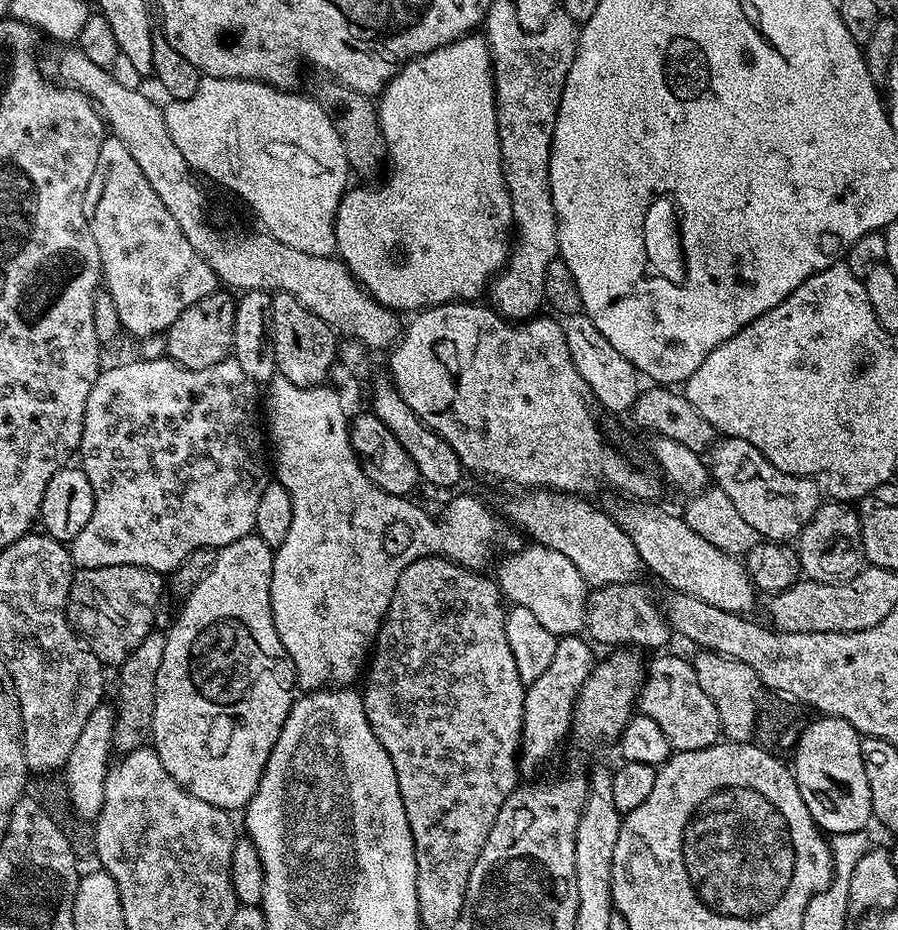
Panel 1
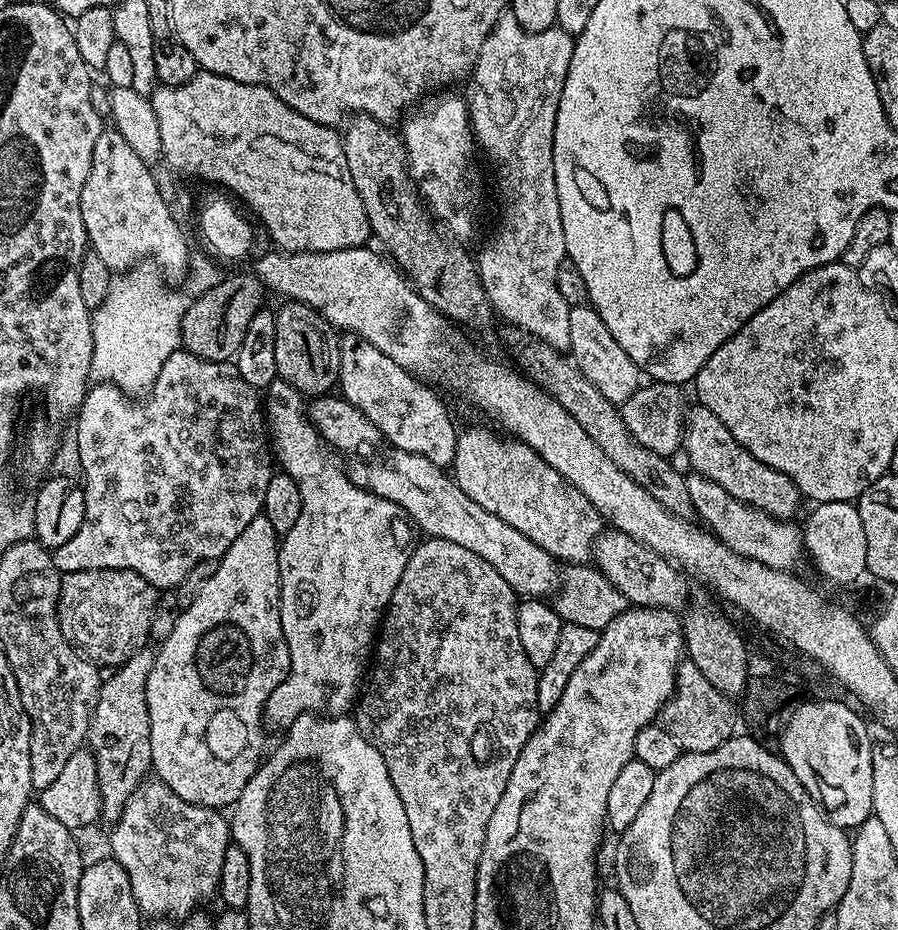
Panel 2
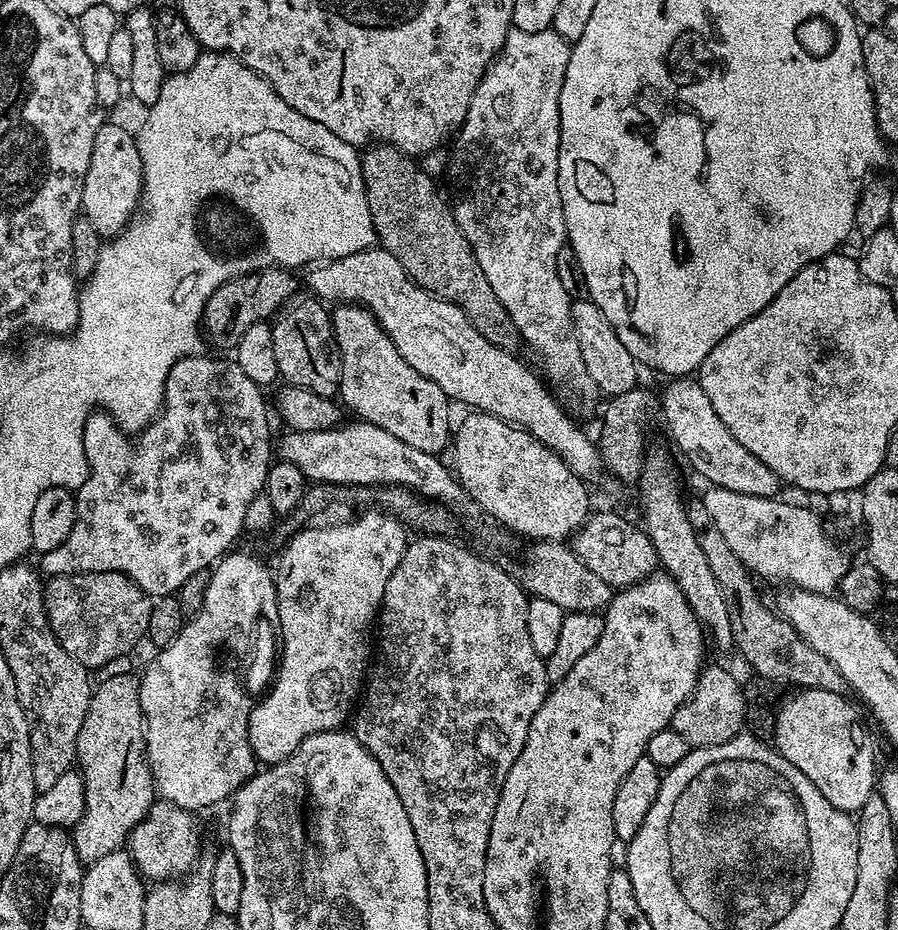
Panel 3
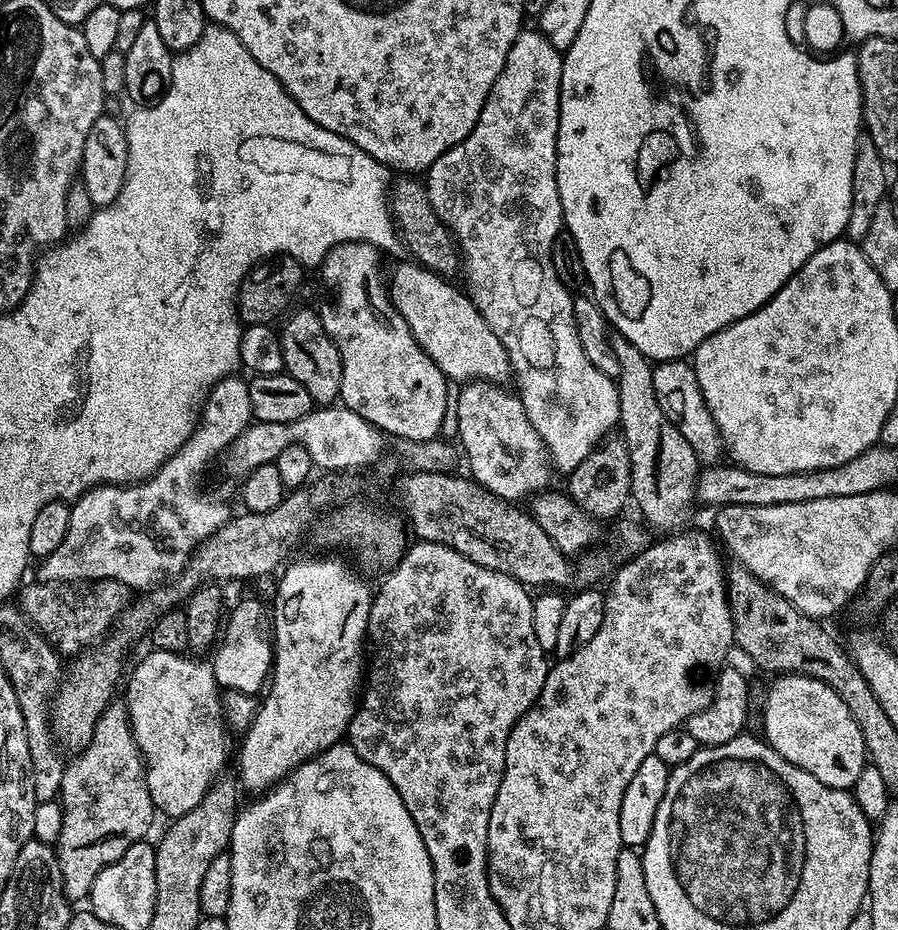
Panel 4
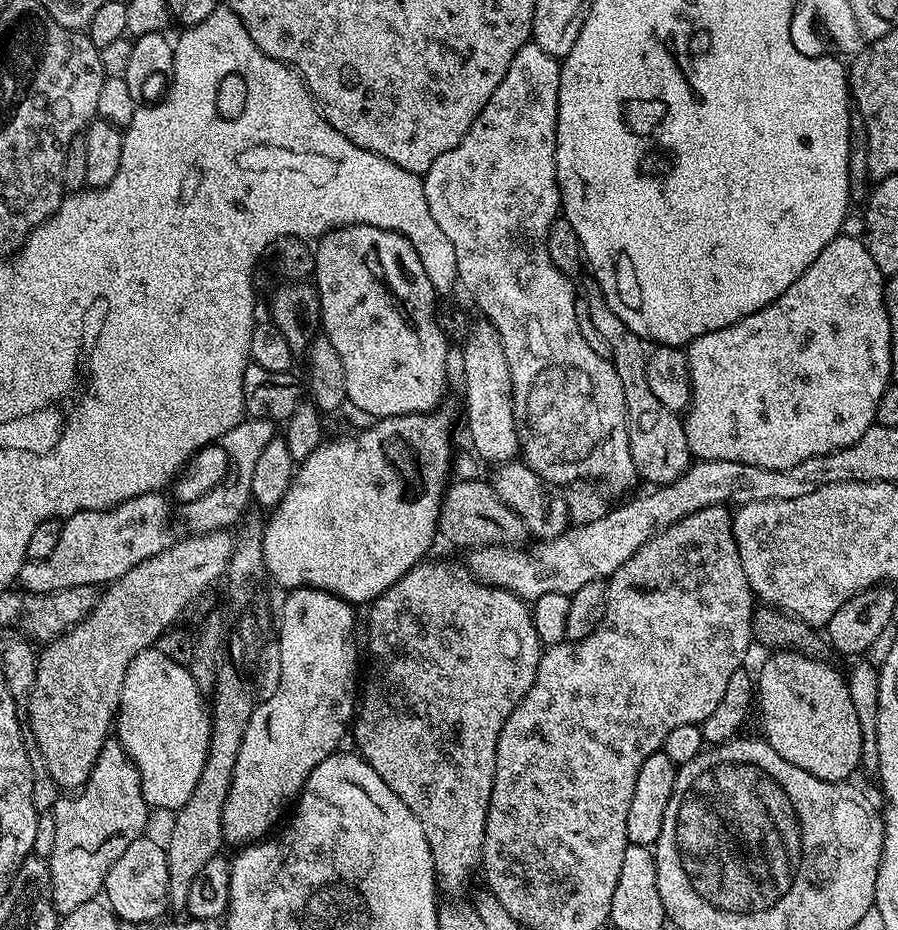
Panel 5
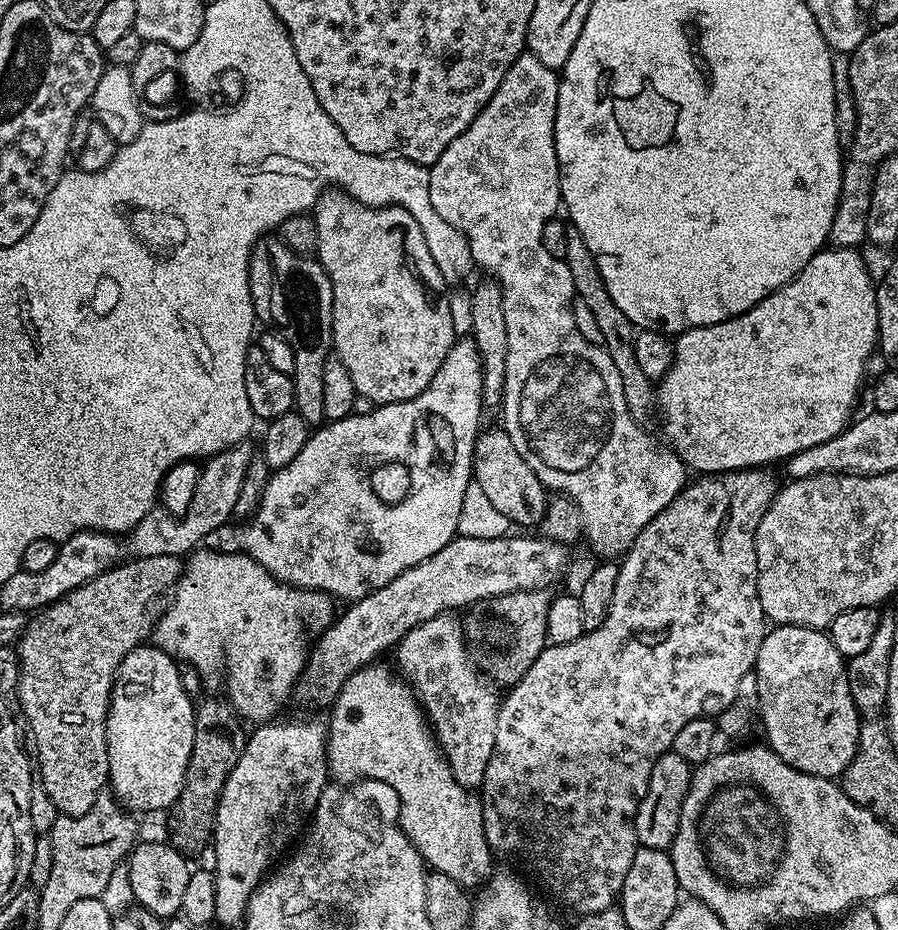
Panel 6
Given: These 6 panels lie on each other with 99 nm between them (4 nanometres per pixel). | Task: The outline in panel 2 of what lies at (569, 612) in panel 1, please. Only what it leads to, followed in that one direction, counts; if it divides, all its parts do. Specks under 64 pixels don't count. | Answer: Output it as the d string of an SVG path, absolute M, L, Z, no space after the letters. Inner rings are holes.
M399 450L389 451L389 456L381 455L379 458L356 458L347 465L346 471L349 478L360 488L365 488L368 492L378 494L390 502L398 505L409 520L417 529L424 531L423 535L428 538L445 540L446 542L458 542L458 546L466 546L466 550L474 550L478 558L490 562L502 578L515 590L520 598L548 598L555 593L558 587L558 561L556 557L550 555L542 546L530 542L526 534L518 534L514 526L506 526L502 518L490 514L490 510L482 510L470 494L466 494L456 484L455 479L445 469L439 468L430 458L422 458L418 454L401 452Z

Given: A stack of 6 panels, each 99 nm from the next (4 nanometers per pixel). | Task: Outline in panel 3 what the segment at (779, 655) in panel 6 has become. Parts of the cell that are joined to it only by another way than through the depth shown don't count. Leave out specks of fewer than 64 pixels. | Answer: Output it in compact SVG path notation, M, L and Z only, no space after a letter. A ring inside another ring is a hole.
M805 688L795 695L778 714L776 751L822 790L822 798L826 798L830 806L856 814L877 787L878 767L872 740L860 725L855 706L847 700L847 695L821 688Z

